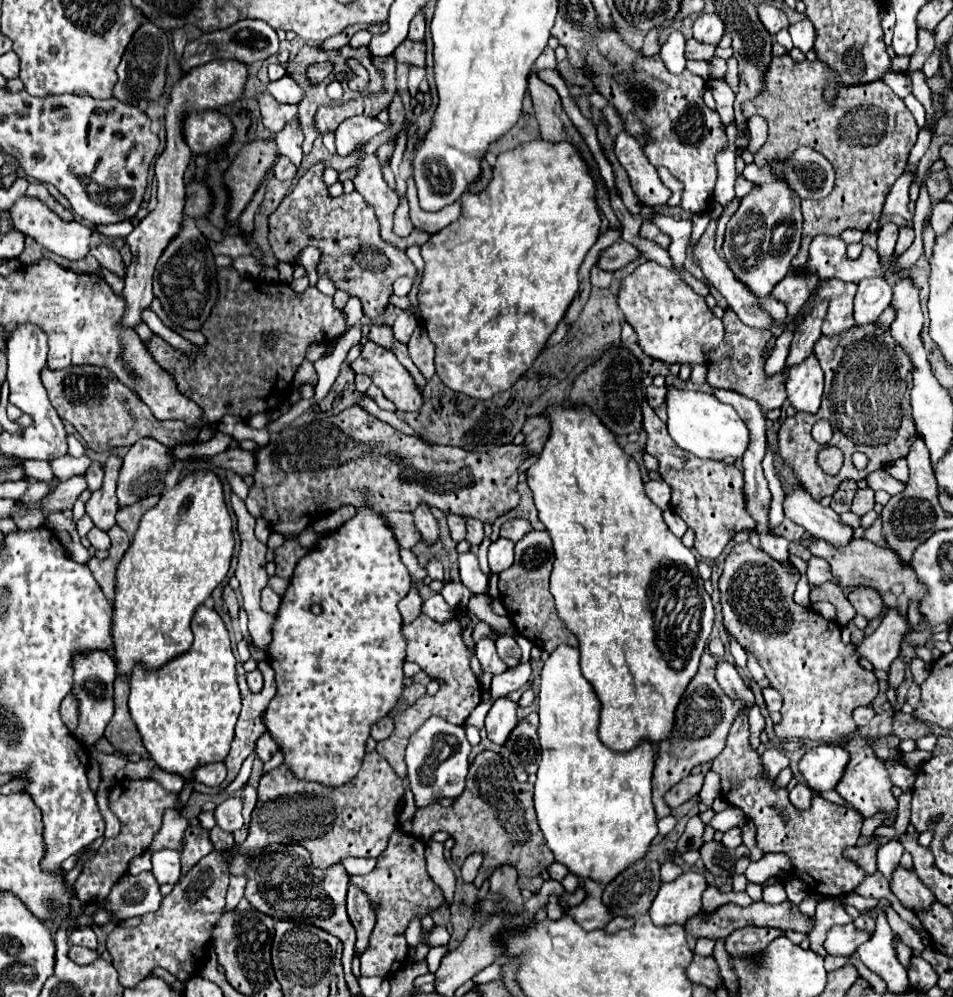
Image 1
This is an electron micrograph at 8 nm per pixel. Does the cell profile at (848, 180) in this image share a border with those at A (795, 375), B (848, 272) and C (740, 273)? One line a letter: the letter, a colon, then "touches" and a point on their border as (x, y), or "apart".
A: apart
B: touches (810, 244)
C: touches (801, 233)

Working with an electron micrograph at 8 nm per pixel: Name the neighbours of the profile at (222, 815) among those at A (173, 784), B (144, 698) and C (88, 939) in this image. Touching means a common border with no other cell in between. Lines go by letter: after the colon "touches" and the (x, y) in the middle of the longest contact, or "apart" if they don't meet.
A: apart
B: apart
C: apart

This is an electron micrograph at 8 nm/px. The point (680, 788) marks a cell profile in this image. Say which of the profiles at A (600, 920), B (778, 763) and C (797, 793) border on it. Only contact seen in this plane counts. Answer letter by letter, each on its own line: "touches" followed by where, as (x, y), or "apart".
A: apart
B: apart
C: apart

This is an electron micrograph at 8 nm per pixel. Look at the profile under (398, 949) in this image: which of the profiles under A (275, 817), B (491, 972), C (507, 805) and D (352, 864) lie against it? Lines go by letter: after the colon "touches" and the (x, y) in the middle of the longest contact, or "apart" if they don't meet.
A: touches (387, 842)
B: apart
C: touches (418, 838)
D: touches (366, 873)

